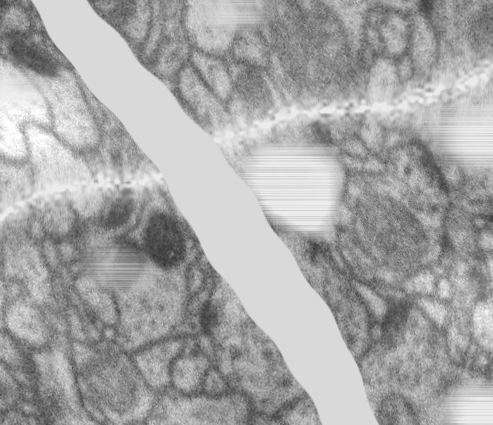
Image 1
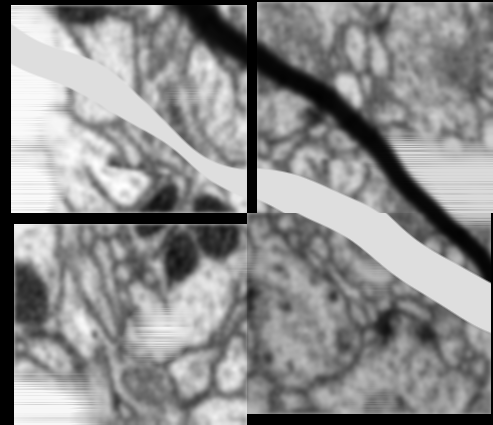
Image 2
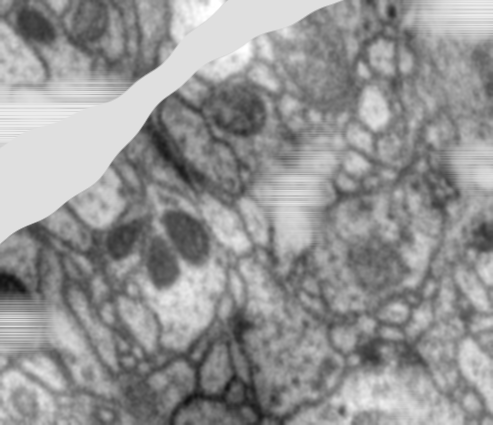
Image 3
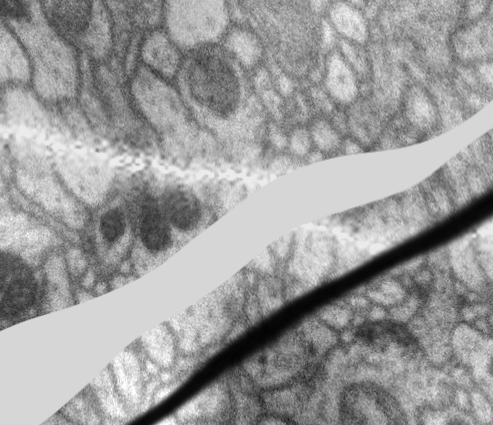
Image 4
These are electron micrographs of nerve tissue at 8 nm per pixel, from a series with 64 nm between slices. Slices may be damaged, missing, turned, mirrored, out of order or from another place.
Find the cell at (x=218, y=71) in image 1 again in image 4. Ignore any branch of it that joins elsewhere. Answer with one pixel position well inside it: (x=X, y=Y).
(x=157, y=52)

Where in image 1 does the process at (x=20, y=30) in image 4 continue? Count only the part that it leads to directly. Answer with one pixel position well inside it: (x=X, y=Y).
(x=75, y=125)

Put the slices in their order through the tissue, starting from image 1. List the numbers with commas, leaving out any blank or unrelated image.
1, 2, 3, 4

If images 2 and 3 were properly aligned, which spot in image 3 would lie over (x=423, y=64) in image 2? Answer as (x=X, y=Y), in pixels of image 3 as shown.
(x=456, y=69)

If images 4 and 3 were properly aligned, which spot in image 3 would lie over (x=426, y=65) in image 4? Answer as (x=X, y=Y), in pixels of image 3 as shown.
(x=449, y=85)

